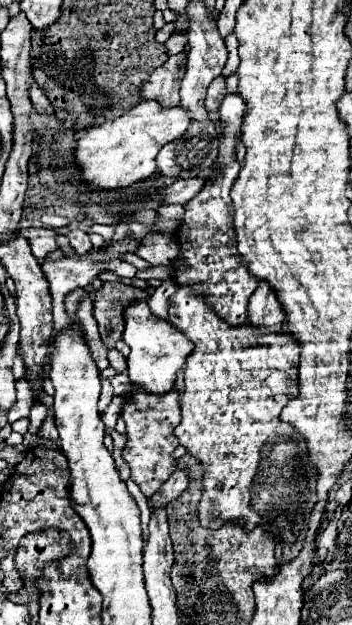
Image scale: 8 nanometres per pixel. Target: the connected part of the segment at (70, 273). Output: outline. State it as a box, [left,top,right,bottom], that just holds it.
[42,236,138,346]

